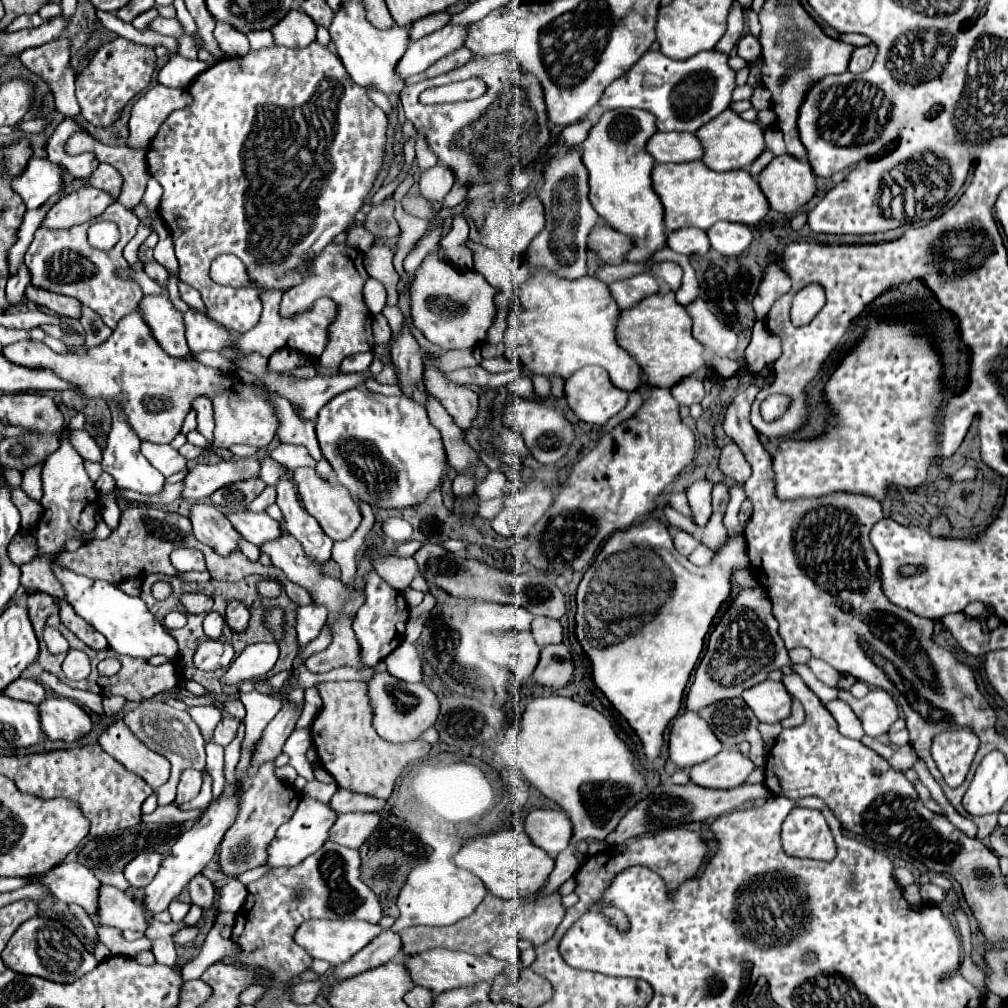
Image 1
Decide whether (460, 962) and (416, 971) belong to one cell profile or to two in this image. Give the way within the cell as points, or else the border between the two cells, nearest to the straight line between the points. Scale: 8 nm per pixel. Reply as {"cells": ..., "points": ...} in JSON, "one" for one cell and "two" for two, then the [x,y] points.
{"cells":"one","points":[[426,969]]}

